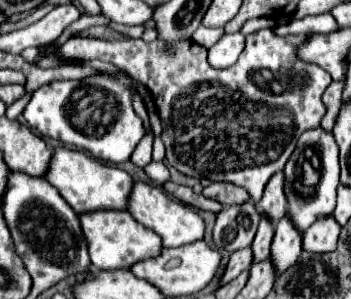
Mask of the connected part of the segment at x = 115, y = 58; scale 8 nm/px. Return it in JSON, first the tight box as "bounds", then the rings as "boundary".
{"bounds":[60,30,332,204],"boundary":[[[260,30],[246,36],[246,46],[230,68],[212,68],[208,62],[208,50],[196,42],[166,44],[160,40],[142,42],[136,38],[124,40],[96,40],[78,36],[62,44],[60,54],[78,60],[102,60],[112,62],[134,80],[142,82],[156,104],[162,120],[162,142],[166,146],[166,162],[178,172],[194,178],[210,178],[212,182],[230,182],[248,188],[252,202],[258,204],[262,190],[270,176],[284,168],[298,136],[306,128],[314,128],[326,114],[322,94],[332,82],[328,72],[316,64],[304,64],[296,58],[296,46],[304,40],[300,36],[276,36],[270,30]]]}

